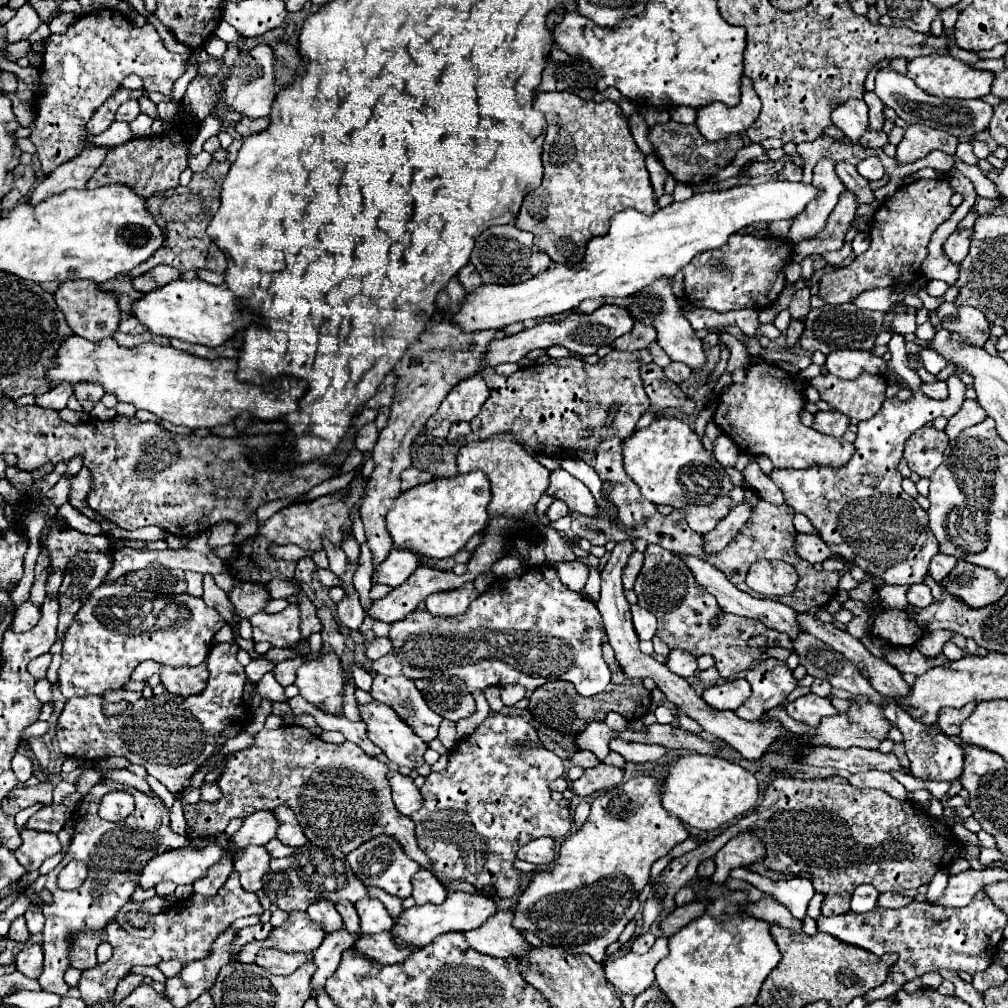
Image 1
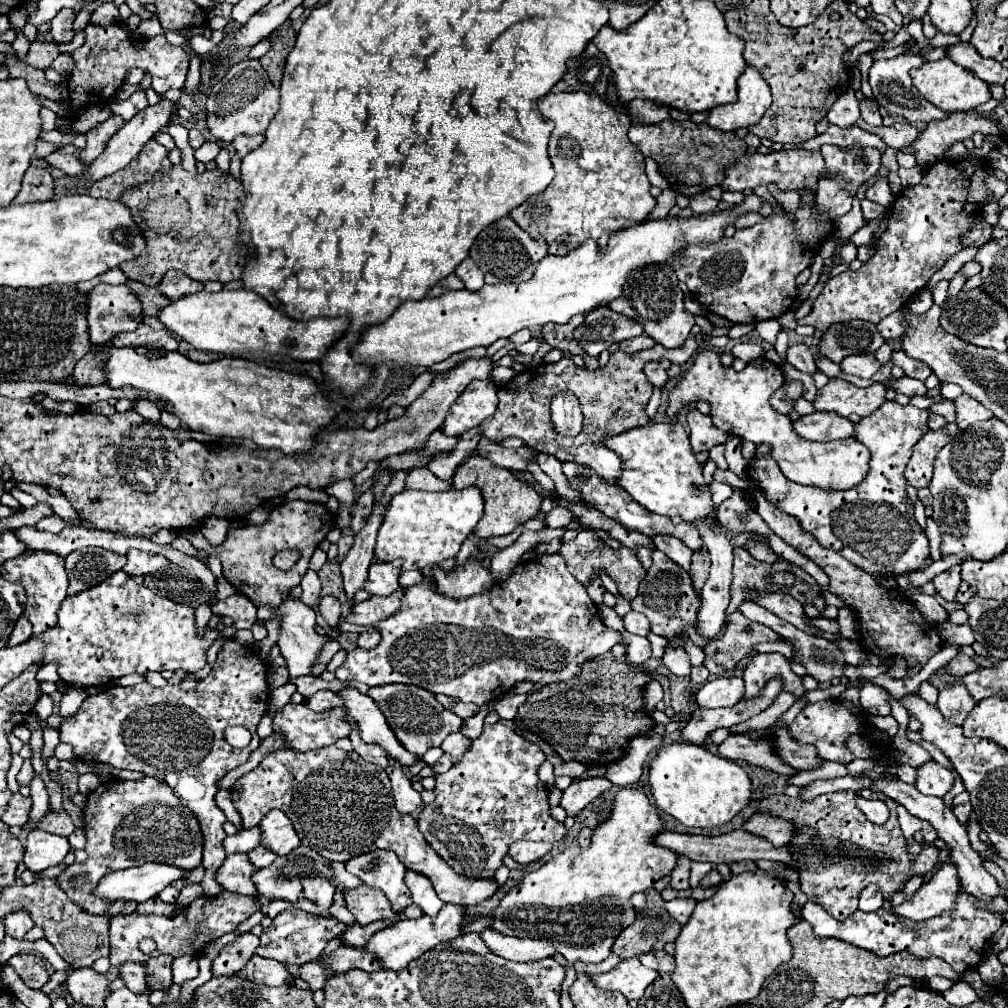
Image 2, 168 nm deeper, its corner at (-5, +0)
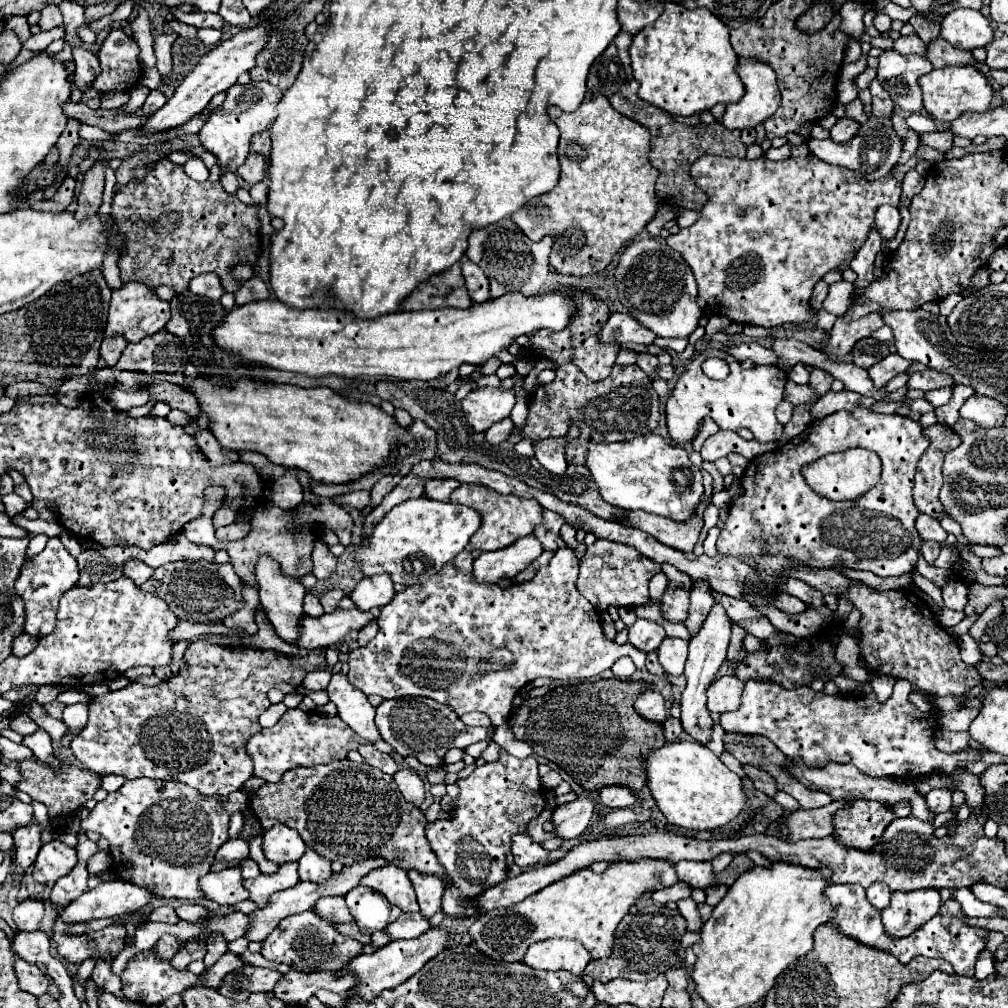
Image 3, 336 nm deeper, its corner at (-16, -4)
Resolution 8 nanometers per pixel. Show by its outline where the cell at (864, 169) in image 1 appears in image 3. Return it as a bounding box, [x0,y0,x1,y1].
[874,204,900,242]

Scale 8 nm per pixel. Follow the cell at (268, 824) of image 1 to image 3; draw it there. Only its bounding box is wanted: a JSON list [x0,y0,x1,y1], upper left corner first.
[214,840,250,862]

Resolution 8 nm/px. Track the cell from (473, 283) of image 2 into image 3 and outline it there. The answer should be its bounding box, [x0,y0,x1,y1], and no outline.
[462,260,488,304]

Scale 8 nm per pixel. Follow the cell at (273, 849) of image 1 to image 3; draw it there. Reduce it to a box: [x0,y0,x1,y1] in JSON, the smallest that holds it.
[240,858,260,878]

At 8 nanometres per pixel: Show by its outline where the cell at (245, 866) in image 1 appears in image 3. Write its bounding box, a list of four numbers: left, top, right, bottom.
[200,866,248,904]

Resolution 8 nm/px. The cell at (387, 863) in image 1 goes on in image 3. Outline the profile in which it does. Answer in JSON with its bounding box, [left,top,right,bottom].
[360,864,418,912]

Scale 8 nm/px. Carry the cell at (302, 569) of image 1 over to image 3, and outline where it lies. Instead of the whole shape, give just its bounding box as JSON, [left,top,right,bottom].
[304,594,324,616]

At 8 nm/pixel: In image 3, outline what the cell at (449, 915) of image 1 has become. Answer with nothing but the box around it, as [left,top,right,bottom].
[340,928,448,1002]

